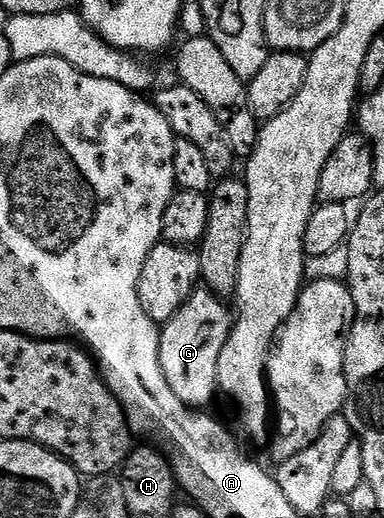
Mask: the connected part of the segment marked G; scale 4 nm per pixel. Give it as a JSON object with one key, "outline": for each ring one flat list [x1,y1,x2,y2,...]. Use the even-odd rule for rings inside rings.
{"outline":[[205,288,194,291,189,302,185,302,161,327,162,367,170,379,172,392,184,400,184,404,195,408,209,407,214,394,219,393,216,364,220,364,220,352,232,329,232,310,217,294]]}

